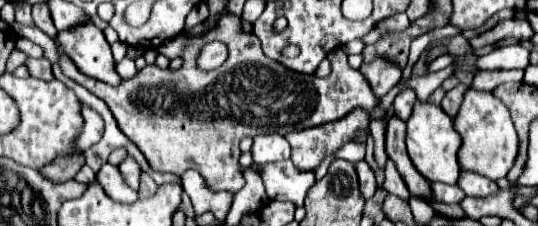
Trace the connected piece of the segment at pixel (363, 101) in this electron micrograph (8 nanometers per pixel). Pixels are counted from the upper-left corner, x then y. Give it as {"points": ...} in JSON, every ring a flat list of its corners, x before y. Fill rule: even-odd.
{"points":[[222,20,220,26,204,36,190,38,186,34,166,40,158,50,164,50,168,58,182,58,182,68,162,70,146,66,130,80,122,80,120,86,110,86,96,78,90,78,78,70,78,66,64,54,58,38,54,38,58,48,58,64,62,72,88,88,92,94,108,102,120,130,142,150,148,164,156,172,170,172,182,176,186,170,194,168,204,178,206,186,214,192,238,192,246,180,238,164,240,140,244,136,258,136,266,132,278,132,286,136,294,130,304,130,320,124,328,124,344,118,356,108,372,110,378,104,368,80,360,70,348,66,342,48,330,52,332,72,328,78,318,78,310,74,300,74,282,68,276,60,264,56,260,40,254,34,240,32,238,20],[212,40,220,40,228,46,226,62,216,68,202,72,196,68,194,60,198,48],[152,92,172,92,174,102,154,104]]}

